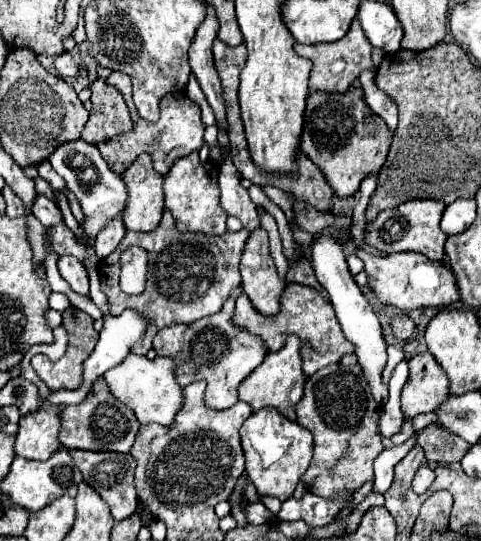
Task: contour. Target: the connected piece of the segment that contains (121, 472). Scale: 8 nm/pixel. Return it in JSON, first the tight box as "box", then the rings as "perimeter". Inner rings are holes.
{"box":[69,449,137,521],"perimeter":[[[69,449],[69,455],[73,457],[75,465],[83,473],[83,481],[91,485],[103,501],[109,505],[111,515],[115,521],[121,521],[135,513],[137,509],[137,493],[133,485],[133,471],[137,463],[129,453],[95,453],[95,451],[83,451],[83,449]]]}

